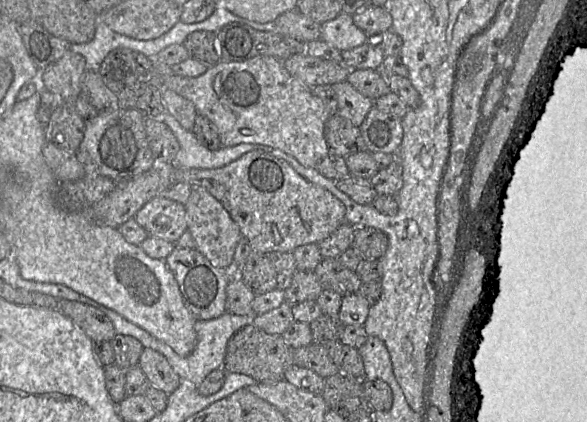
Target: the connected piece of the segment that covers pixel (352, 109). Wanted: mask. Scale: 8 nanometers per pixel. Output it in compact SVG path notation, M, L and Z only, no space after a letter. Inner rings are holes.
M347 81L334 84L332 88L338 101L338 114L360 127L375 106L374 101L363 96Z

